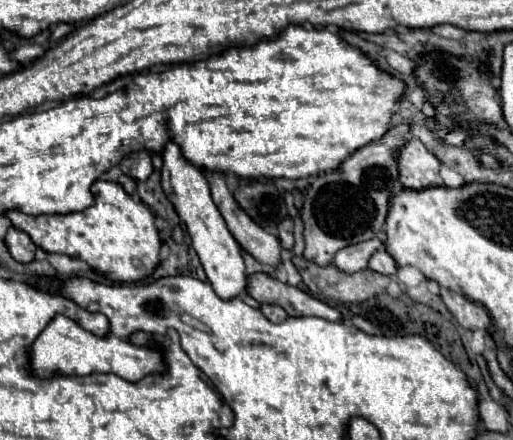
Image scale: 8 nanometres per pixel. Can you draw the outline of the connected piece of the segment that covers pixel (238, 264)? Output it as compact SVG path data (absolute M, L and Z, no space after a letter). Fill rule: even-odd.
M172 140L164 146L162 150L162 188L168 196L168 200L176 206L176 212L180 216L180 220L186 224L190 238L192 238L192 246L196 250L196 254L200 256L200 262L204 266L204 272L208 276L208 282L212 284L212 288L216 290L216 294L222 300L232 300L232 298L240 298L246 294L248 288L248 274L244 268L244 260L240 254L240 246L234 240L234 236L230 234L218 206L214 204L212 196L210 196L210 184L204 178L202 170L196 168L194 164L190 164L182 152L180 146L174 144Z

